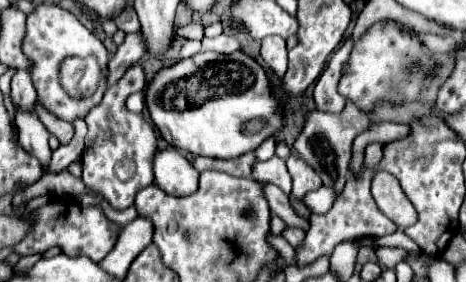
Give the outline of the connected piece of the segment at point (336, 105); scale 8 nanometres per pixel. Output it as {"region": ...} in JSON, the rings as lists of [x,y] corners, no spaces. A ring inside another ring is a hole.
{"region":[[[348,36],[344,40],[344,44],[328,60],[328,64],[314,88],[314,100],[316,100],[318,110],[322,110],[322,112],[340,114],[342,108],[346,106],[346,100],[338,94],[338,80],[342,74],[342,64],[346,64],[352,46],[354,46],[354,40],[352,40],[352,36]]]}

